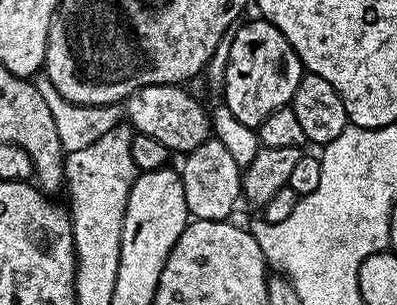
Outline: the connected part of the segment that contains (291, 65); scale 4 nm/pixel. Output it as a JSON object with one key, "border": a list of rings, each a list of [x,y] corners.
{"border":[[[263,19],[255,20],[245,20],[227,42],[228,62],[224,65],[222,104],[230,109],[238,122],[256,131],[266,118],[274,115],[274,111],[291,106],[294,91],[298,91],[298,83],[306,70],[300,56],[278,27]]]}

